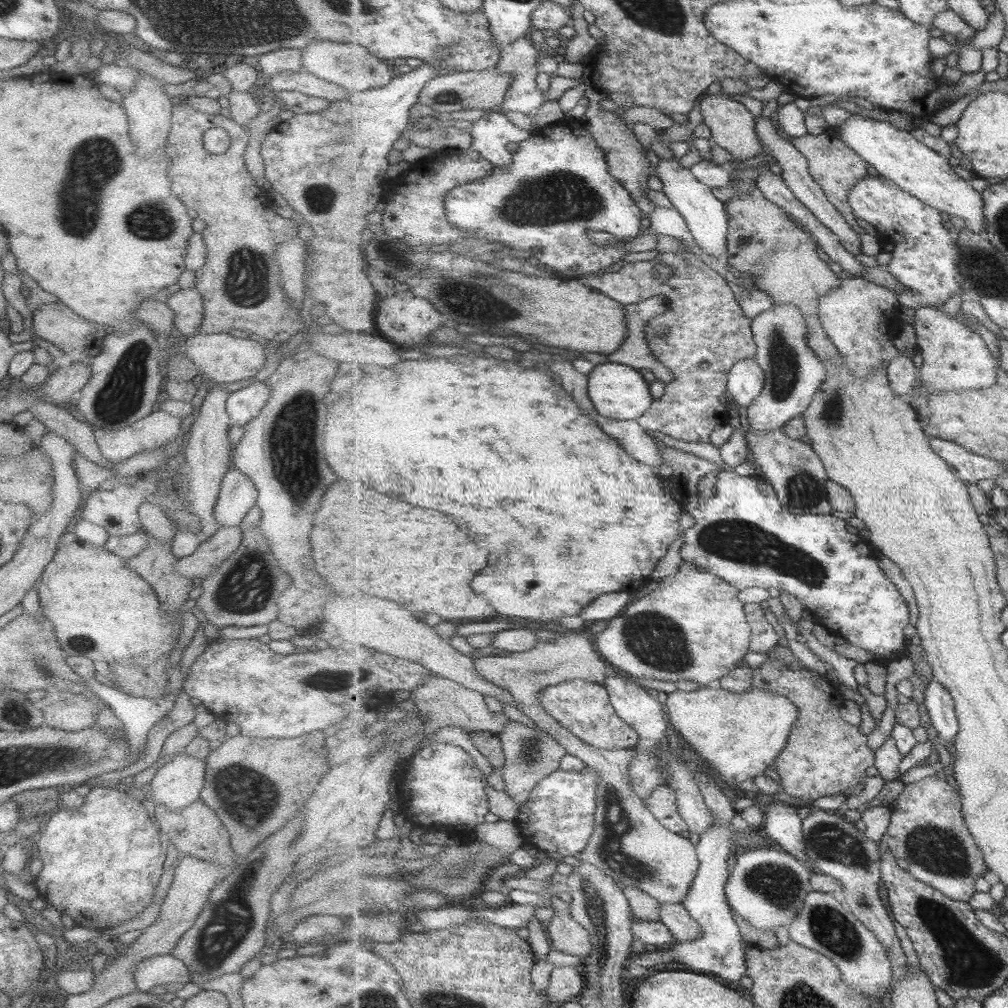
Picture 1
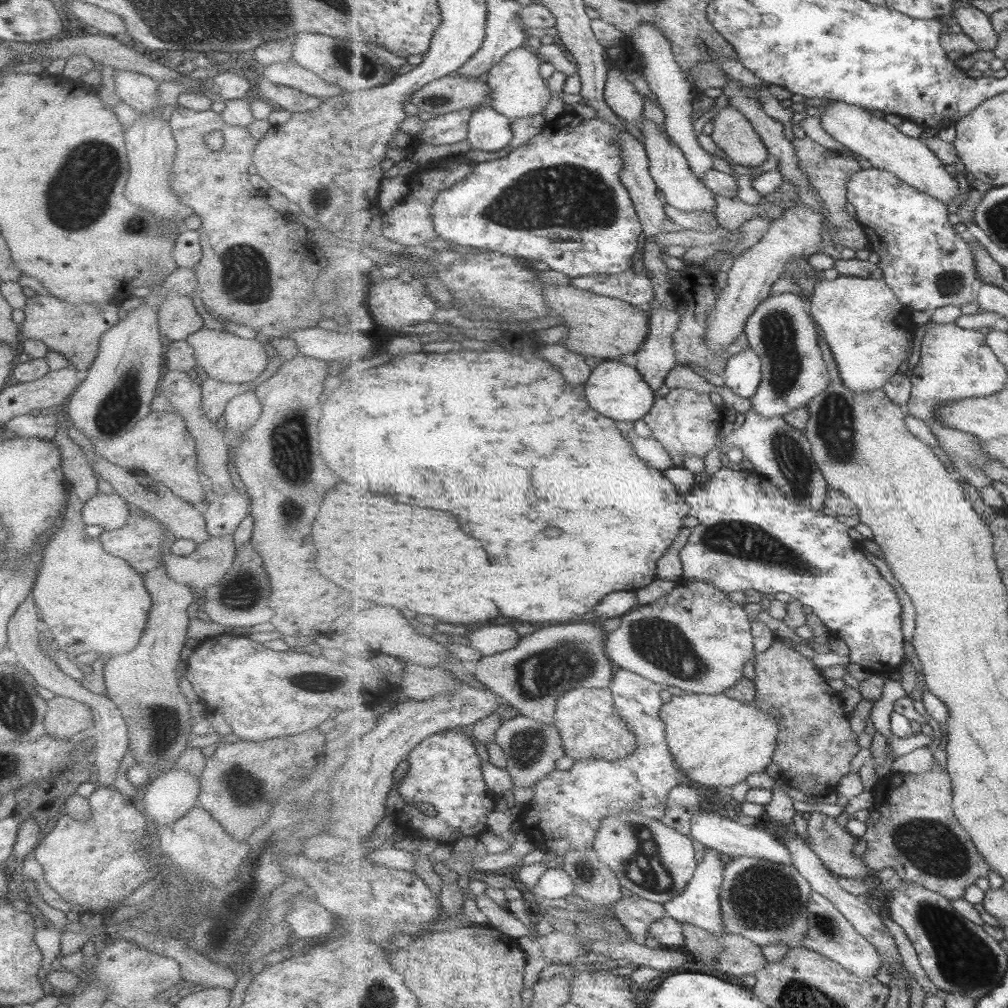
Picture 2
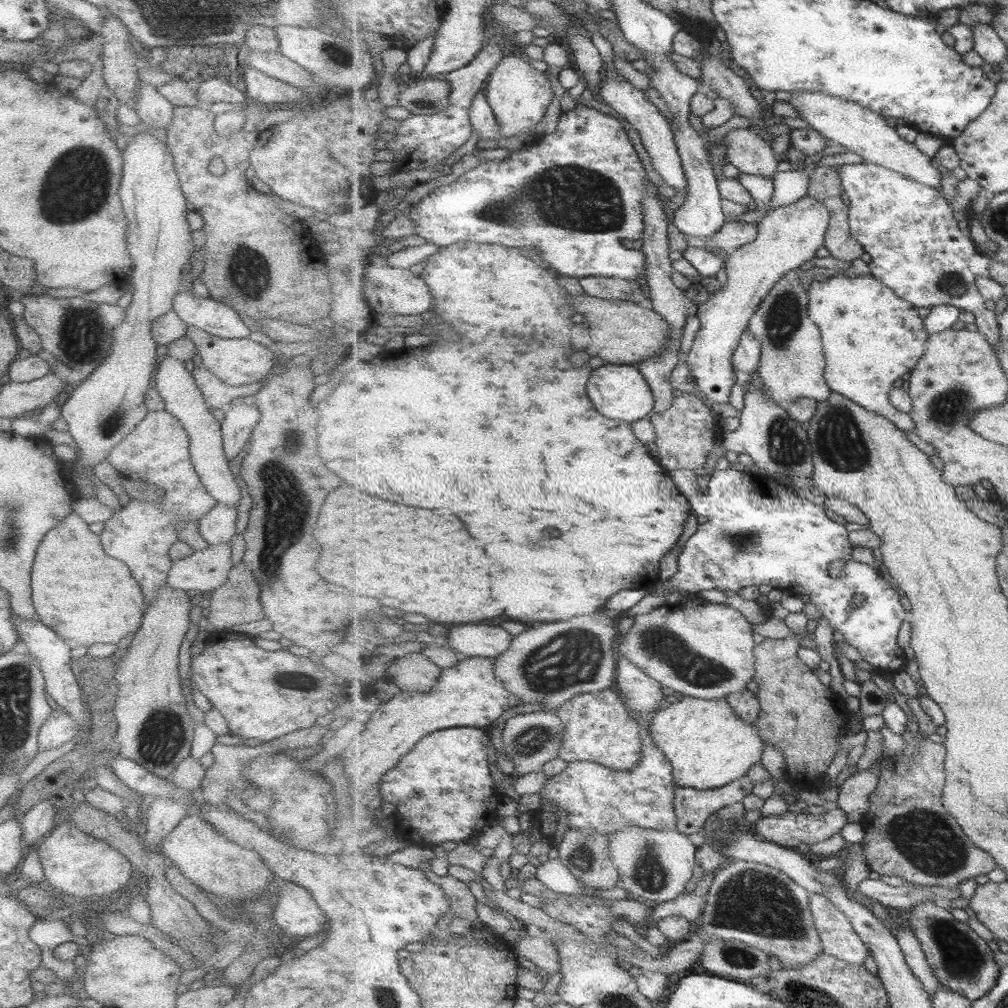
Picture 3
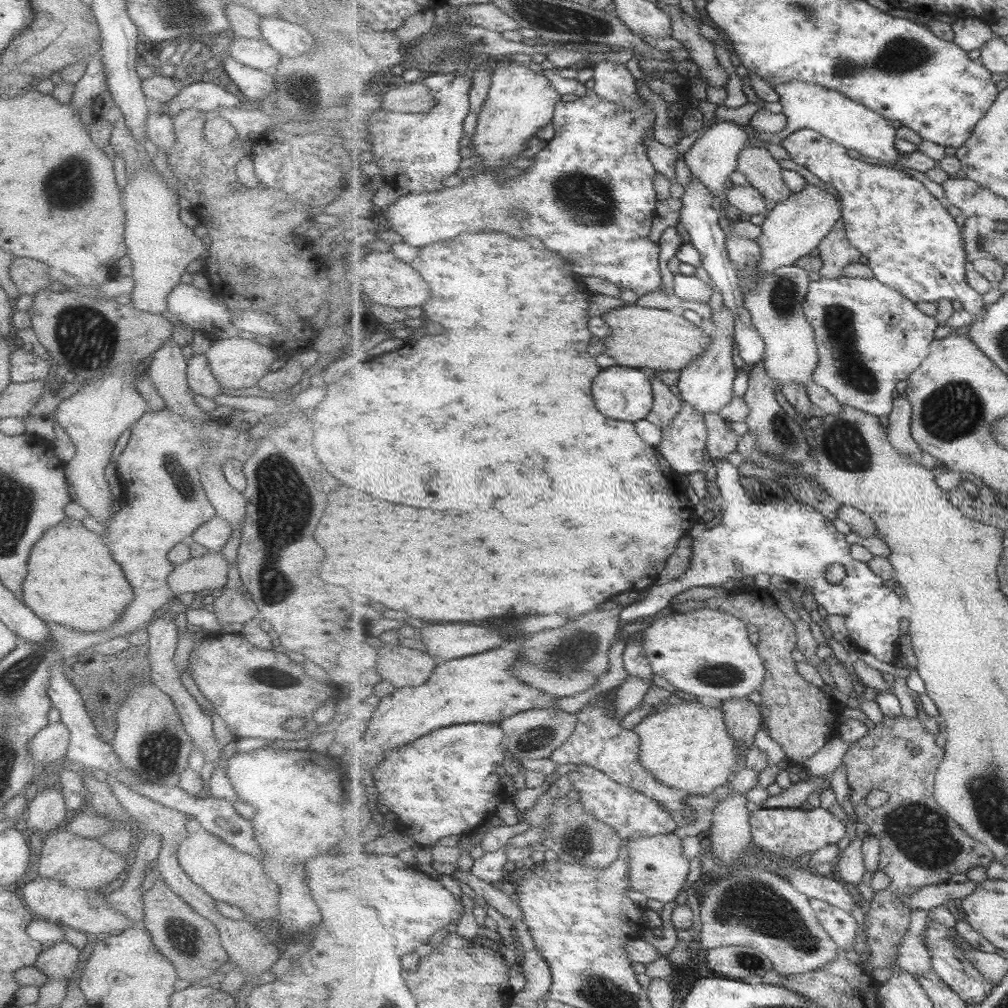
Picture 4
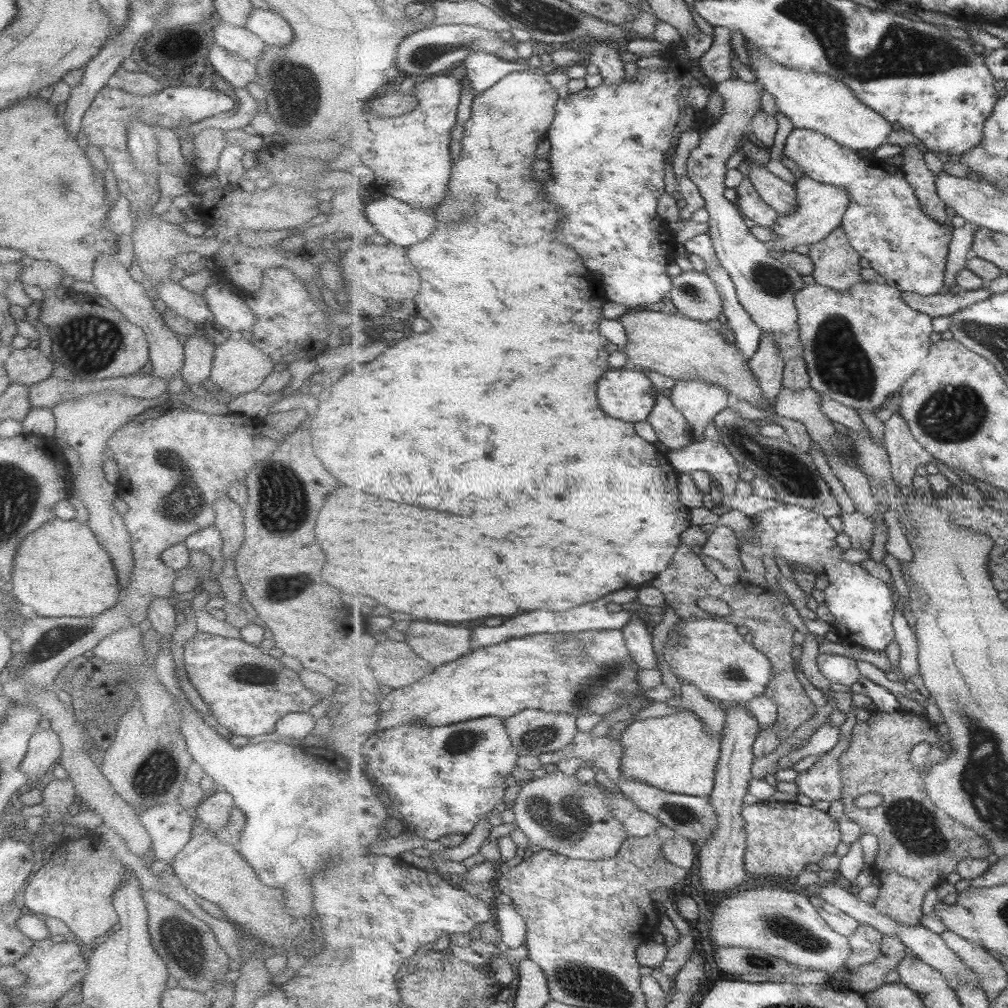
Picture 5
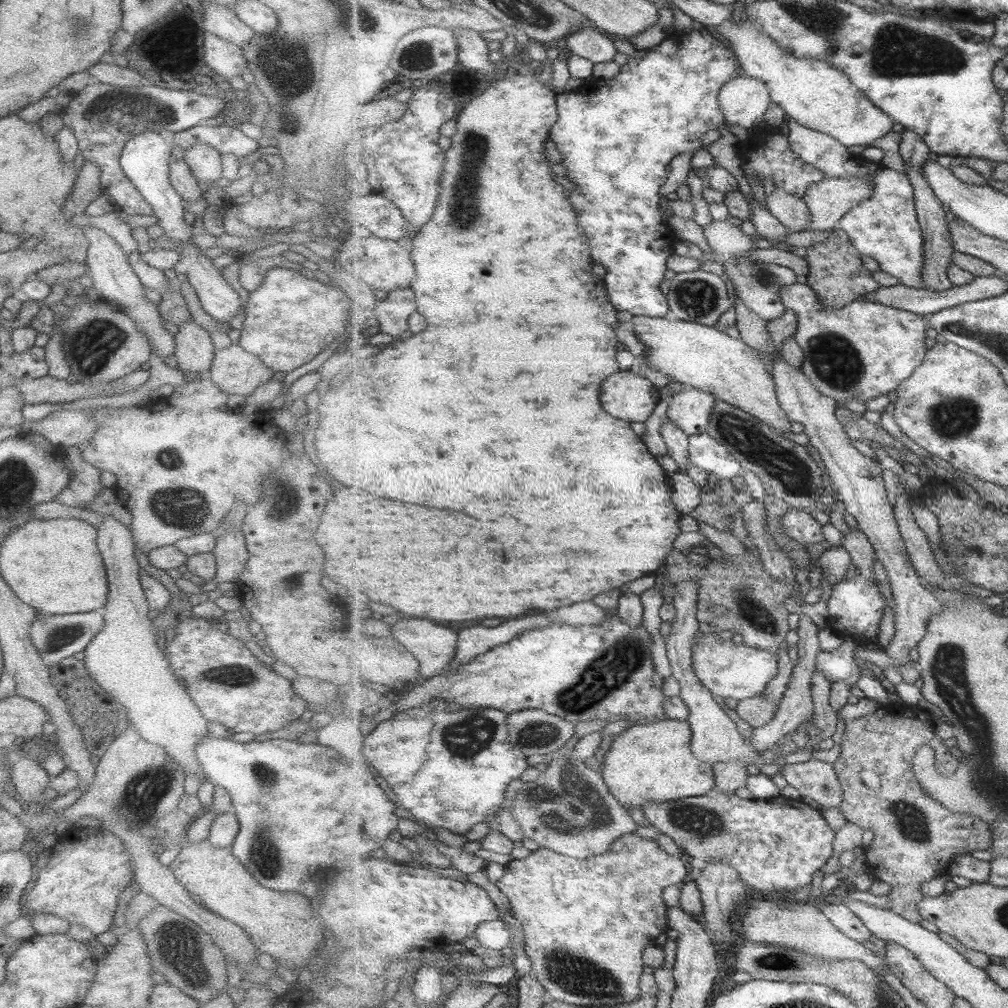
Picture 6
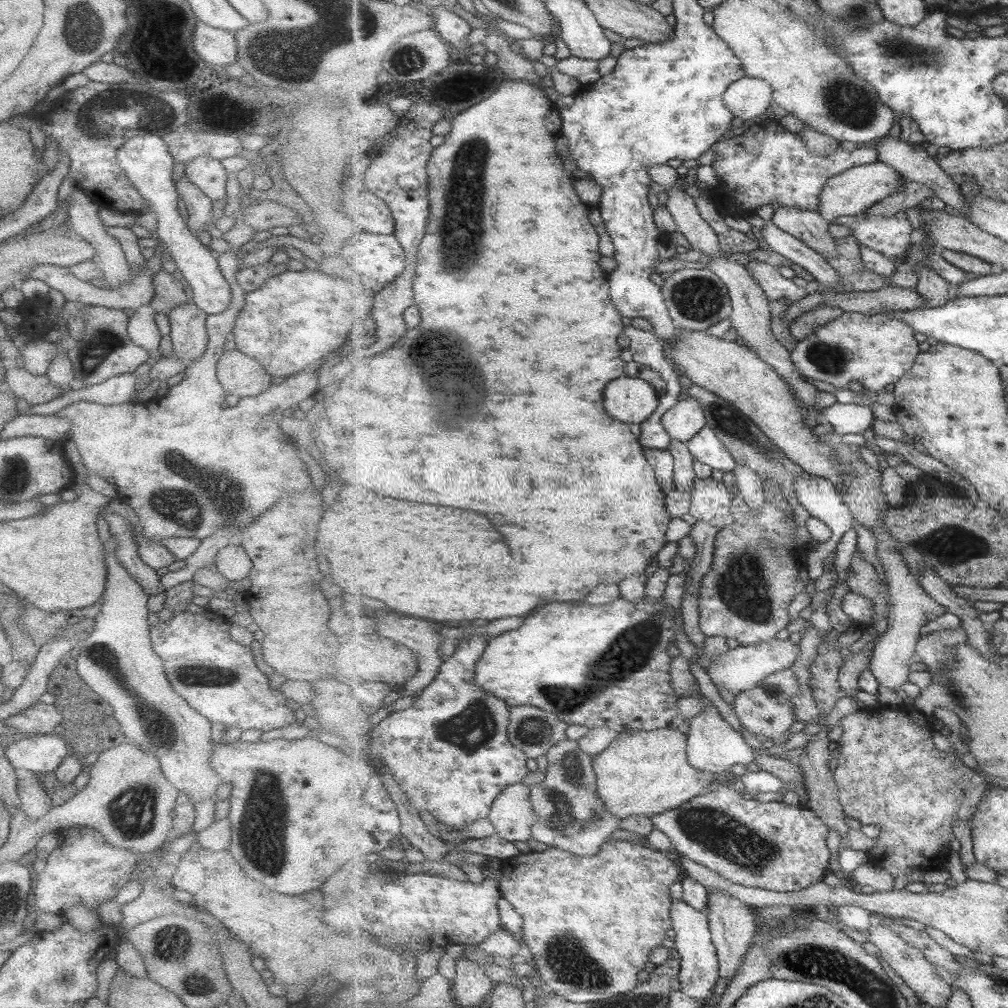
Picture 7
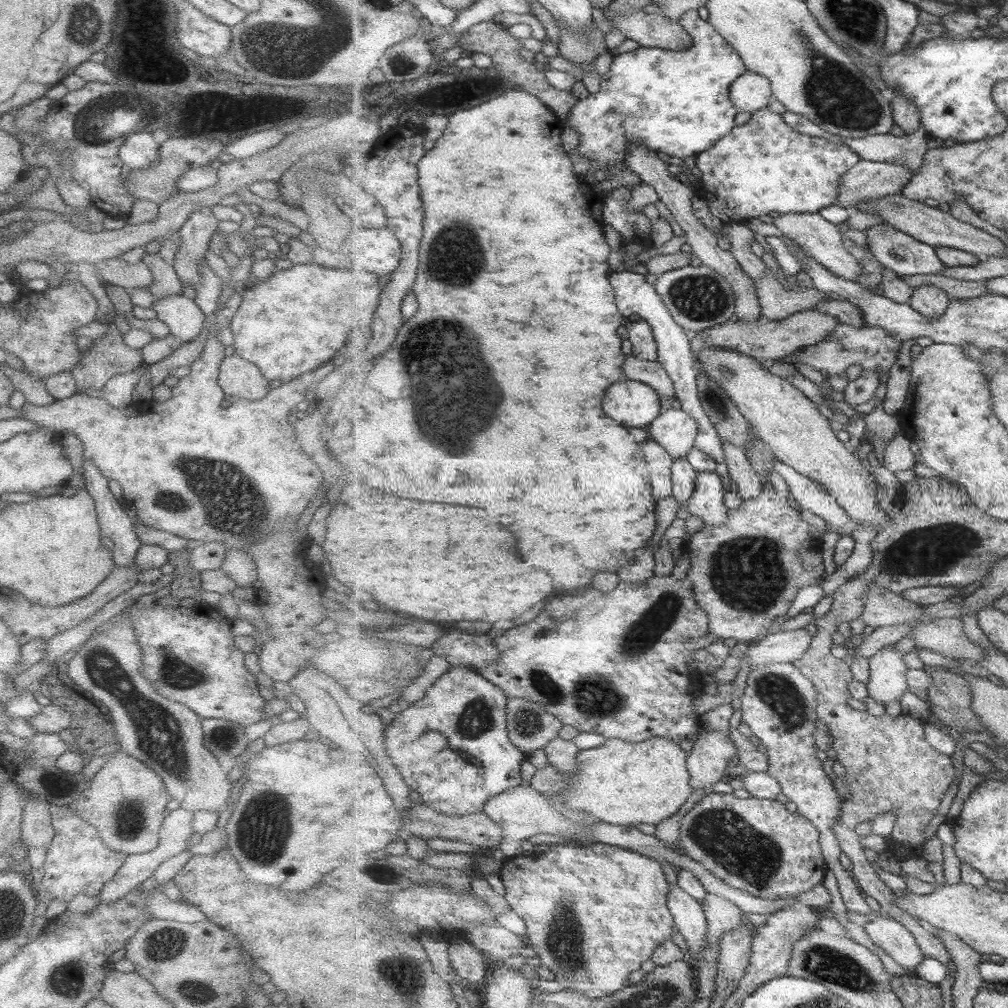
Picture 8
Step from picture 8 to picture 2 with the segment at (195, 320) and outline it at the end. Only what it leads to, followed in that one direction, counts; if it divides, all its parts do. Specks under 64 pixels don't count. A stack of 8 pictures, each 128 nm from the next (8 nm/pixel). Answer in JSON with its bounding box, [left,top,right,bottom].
[200,377,257,424]

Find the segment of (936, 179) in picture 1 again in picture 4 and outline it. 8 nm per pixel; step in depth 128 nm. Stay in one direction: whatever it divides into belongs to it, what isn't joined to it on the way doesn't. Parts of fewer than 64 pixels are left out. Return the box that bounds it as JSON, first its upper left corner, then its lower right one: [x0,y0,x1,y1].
[773,80,906,164]

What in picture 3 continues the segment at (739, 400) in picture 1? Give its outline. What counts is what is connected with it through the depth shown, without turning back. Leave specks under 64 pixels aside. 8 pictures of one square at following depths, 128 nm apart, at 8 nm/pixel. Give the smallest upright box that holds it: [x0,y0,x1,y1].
[734,329,762,393]

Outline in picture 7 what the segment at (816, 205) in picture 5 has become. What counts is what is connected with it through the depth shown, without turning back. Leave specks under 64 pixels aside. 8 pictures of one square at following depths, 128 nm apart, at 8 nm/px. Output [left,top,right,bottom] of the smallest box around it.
[818,161,902,224]

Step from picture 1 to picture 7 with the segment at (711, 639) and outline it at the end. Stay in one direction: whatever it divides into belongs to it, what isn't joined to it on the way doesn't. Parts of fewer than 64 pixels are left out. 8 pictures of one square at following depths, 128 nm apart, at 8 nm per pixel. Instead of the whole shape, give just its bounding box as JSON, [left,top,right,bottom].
[706,638,801,696]

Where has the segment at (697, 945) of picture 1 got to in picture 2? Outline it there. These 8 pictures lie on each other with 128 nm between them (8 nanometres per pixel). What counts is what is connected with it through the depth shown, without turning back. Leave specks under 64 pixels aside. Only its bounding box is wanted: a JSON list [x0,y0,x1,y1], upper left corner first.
[664,849,726,935]

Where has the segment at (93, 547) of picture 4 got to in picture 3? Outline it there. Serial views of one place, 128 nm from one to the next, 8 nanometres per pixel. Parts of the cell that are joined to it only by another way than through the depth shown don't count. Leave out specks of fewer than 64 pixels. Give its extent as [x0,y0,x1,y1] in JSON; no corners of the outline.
[30,511,144,648]

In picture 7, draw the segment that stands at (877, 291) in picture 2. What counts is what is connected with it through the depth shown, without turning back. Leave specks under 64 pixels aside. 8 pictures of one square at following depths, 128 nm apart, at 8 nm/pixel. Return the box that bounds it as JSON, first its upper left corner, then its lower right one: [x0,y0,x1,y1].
[746,259,919,393]

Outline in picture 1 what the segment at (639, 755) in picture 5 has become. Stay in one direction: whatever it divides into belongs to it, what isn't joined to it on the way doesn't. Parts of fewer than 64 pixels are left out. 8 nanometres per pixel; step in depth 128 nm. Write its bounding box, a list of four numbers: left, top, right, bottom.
[667,685,798,787]

